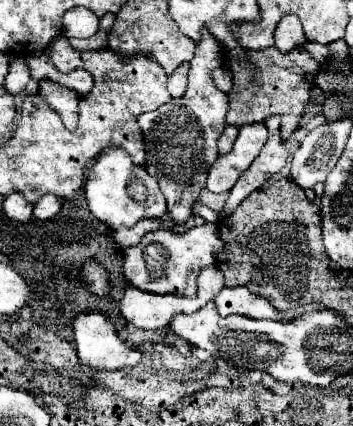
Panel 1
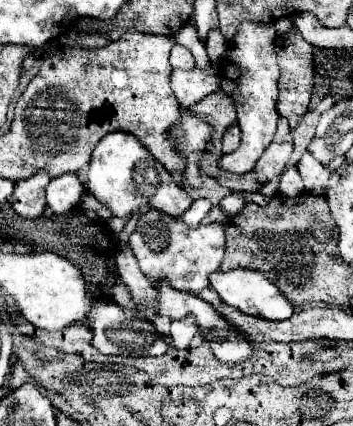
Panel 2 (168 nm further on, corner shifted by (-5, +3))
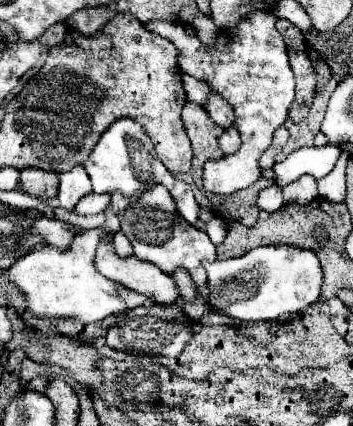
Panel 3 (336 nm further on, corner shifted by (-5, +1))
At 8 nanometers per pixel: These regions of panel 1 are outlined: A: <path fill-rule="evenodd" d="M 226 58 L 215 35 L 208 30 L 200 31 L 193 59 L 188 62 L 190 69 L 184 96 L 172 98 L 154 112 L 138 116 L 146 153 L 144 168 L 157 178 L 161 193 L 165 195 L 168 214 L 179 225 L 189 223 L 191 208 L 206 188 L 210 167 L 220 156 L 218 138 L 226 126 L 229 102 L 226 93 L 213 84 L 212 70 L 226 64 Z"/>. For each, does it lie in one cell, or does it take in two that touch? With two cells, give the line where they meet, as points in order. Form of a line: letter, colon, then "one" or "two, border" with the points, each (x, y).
A: one

